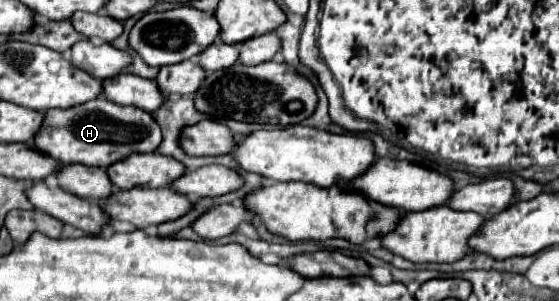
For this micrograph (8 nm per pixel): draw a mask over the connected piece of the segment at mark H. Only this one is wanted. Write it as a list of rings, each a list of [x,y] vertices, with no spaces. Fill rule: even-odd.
[[[106,97],[88,101],[78,109],[48,109],[42,133],[34,139],[36,149],[60,159],[64,165],[82,163],[88,167],[110,167],[132,153],[152,153],[162,141],[160,125],[154,117],[138,107],[116,105]]]

